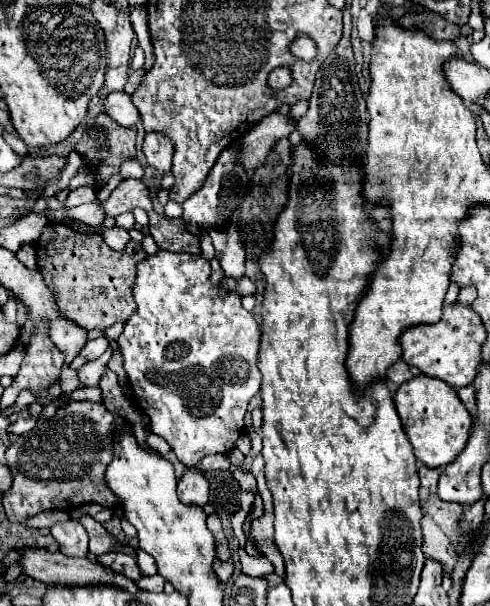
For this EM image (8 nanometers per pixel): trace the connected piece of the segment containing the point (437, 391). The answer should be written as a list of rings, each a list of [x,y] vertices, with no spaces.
[[[418,375],[398,387],[394,393],[394,407],[400,415],[402,427],[408,435],[414,455],[428,467],[444,467],[448,461],[454,461],[468,441],[472,427],[472,415],[462,405],[458,393],[444,383],[442,379]]]

